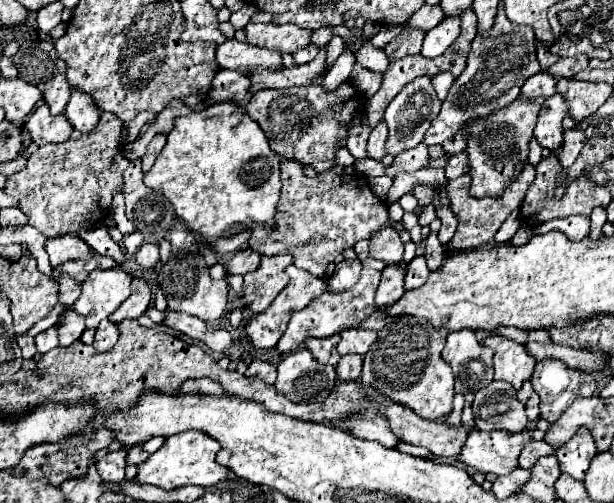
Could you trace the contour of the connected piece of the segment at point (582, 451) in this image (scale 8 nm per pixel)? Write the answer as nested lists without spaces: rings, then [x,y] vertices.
[[[581,427],[575,436],[563,446],[559,448],[559,452],[555,452],[559,458],[559,466],[561,472],[583,480],[595,452],[595,444],[591,440],[591,432],[585,427]]]

